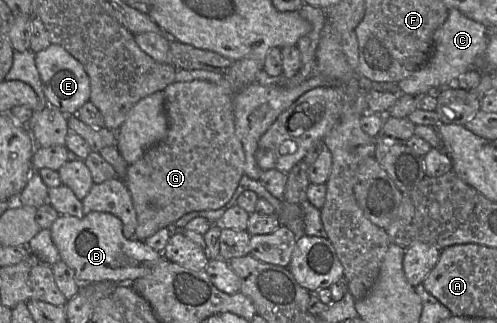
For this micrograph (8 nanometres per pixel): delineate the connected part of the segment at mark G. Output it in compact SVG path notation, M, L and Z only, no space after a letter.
M253 59L233 61L220 82L194 80L173 82L164 90L164 106L168 120L165 137L146 150L144 155L127 168L127 185L137 215L136 237L145 241L163 228L174 226L183 215L194 211L216 210L224 207L233 197L245 174L245 153L235 132L233 100L242 88L254 84L276 83L280 77L269 77Z

